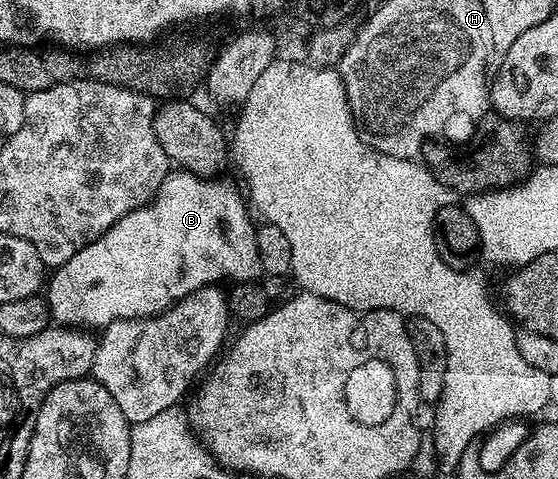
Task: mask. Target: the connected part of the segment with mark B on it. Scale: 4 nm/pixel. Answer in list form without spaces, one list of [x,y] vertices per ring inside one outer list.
[[[183,170],[169,171],[167,178],[162,182],[162,186],[156,192],[156,196],[153,198],[150,206],[134,210],[130,214],[126,214],[118,222],[114,222],[114,226],[110,226],[110,230],[106,230],[106,234],[102,234],[94,242],[90,242],[82,250],[78,250],[78,254],[74,254],[74,258],[70,258],[65,264],[61,264],[59,268],[51,273],[50,279],[46,284],[46,299],[52,320],[57,325],[70,328],[103,330],[107,328],[108,323],[112,320],[147,320],[150,316],[157,316],[158,313],[164,312],[171,304],[177,304],[179,300],[186,298],[194,290],[216,286],[224,282],[220,280],[228,280],[227,282],[259,281],[262,271],[258,242],[256,241],[257,225],[252,225],[252,220],[248,217],[250,208],[246,203],[245,193],[241,189],[239,192],[230,181],[224,179],[205,178]]]

